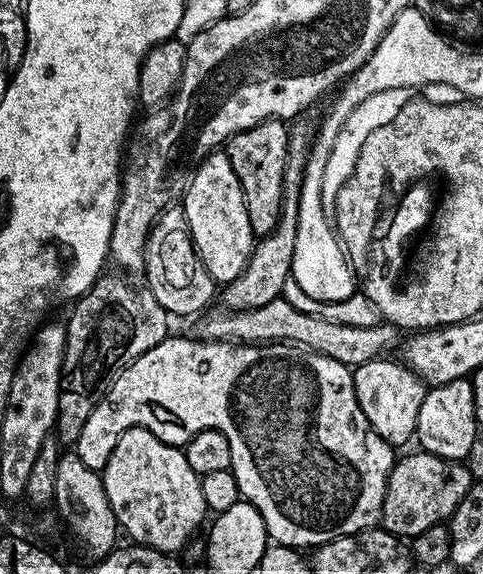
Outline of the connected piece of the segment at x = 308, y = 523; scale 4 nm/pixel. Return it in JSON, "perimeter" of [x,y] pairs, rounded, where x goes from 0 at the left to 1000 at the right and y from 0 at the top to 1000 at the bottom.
{"perimeter":[[[348,585],[346,592],[325,598],[300,618],[292,618],[232,667],[230,678],[213,690],[209,702],[193,709],[193,723],[184,723],[176,744],[159,772],[151,777],[151,787],[176,807],[176,814],[211,821],[222,810],[226,793],[234,779],[242,779],[242,765],[269,747],[304,747],[325,765],[333,765],[352,775],[385,777],[418,747],[447,747],[458,751],[474,765],[478,780],[478,822],[487,826],[495,848],[495,862],[511,873],[549,904],[553,934],[571,949],[598,949],[605,953],[658,953],[681,946],[700,936],[727,936],[735,929],[754,929],[758,922],[774,922],[787,913],[797,876],[797,855],[805,841],[810,817],[822,801],[820,784],[797,765],[772,751],[764,730],[756,730],[756,716],[747,716],[743,697],[735,686],[735,660],[729,645],[716,636],[698,632],[698,625],[681,625],[646,618],[625,606],[592,598],[563,598],[559,601],[513,601],[509,598],[480,598],[474,594],[422,594],[387,587]]]}

